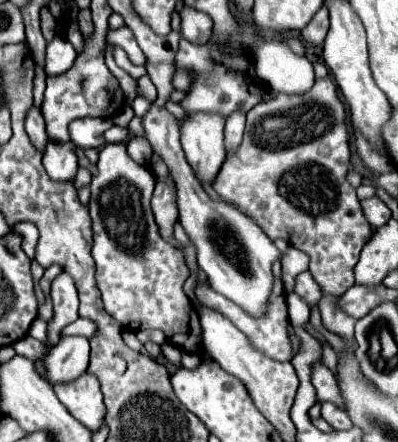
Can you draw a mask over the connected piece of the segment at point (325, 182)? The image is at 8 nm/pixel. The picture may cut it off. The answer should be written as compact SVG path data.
M326 75L322 79L316 79L312 89L306 91L304 95L286 95L286 93L272 93L270 99L258 103L254 109L248 111L248 119L246 119L246 129L244 129L244 141L242 145L238 147L236 155L230 157L228 161L224 161L222 165L222 171L218 175L218 179L214 181L214 189L218 191L220 197L224 197L226 201L232 201L236 203L238 207L246 209L248 215L264 229L264 233L276 241L276 239L284 239L288 241L292 247L298 247L302 253L306 253L310 257L310 267L308 271L312 273L314 281L320 285L320 289L330 295L330 297L340 297L342 293L346 293L352 285L354 285L354 265L356 265L356 259L362 251L362 247L370 241L372 237L372 227L370 223L366 221L364 217L364 211L362 211L362 205L360 205L360 199L356 197L356 189L348 183L346 175L350 171L350 129L348 129L348 123L346 123L346 109L338 97L338 91L336 91L336 85L334 81Z

